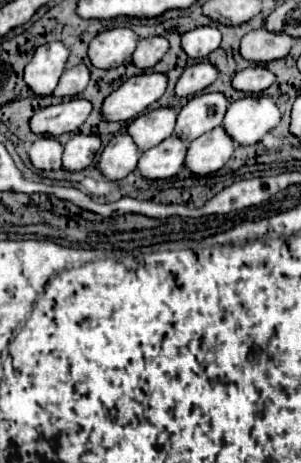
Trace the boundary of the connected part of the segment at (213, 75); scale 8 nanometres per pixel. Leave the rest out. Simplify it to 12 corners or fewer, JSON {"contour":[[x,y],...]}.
{"contour":[[193,63],[179,77],[175,93],[195,95],[217,77],[215,65]]}

